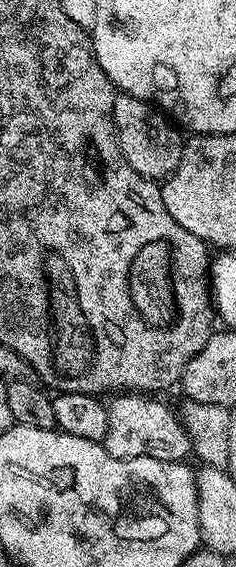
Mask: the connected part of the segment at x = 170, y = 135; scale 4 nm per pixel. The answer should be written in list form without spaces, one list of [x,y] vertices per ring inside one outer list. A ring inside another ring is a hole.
[[[123,92],[117,93],[112,120],[116,124],[116,139],[122,156],[128,161],[130,168],[134,168],[134,172],[138,172],[143,178],[163,180],[172,175],[174,168],[178,168],[185,139],[180,138],[181,131],[153,103],[143,102],[140,98]]]

